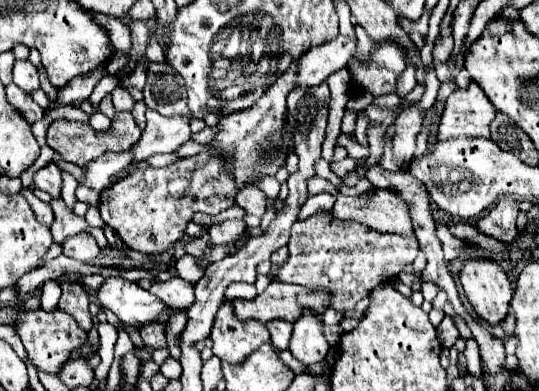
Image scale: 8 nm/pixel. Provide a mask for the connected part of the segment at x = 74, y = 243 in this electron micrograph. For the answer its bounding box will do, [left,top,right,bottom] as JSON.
[63,232,99,262]

